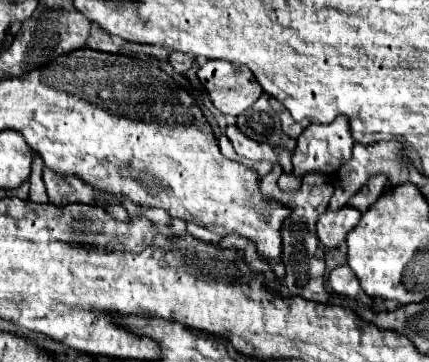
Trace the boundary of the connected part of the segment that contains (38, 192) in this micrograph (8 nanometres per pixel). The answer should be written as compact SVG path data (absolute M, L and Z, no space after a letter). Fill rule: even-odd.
M35 160L33 168L31 168L31 176L29 176L29 184L31 184L29 200L33 200L33 202L47 202L47 194L45 194L45 184L43 184L43 178L41 178L41 170L43 170L43 160Z

